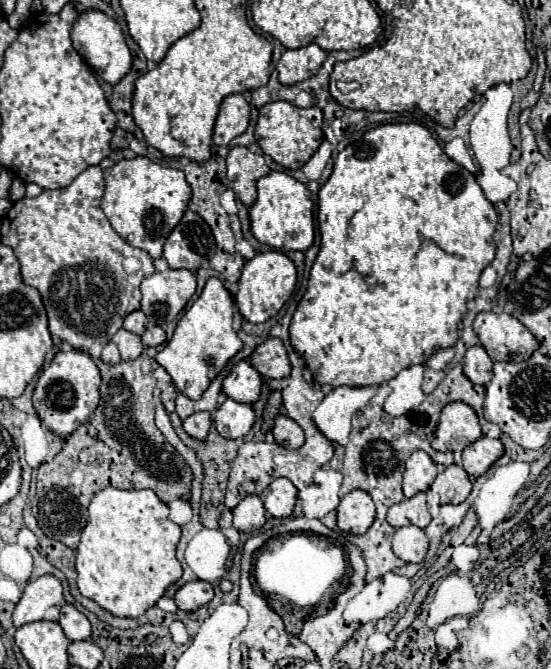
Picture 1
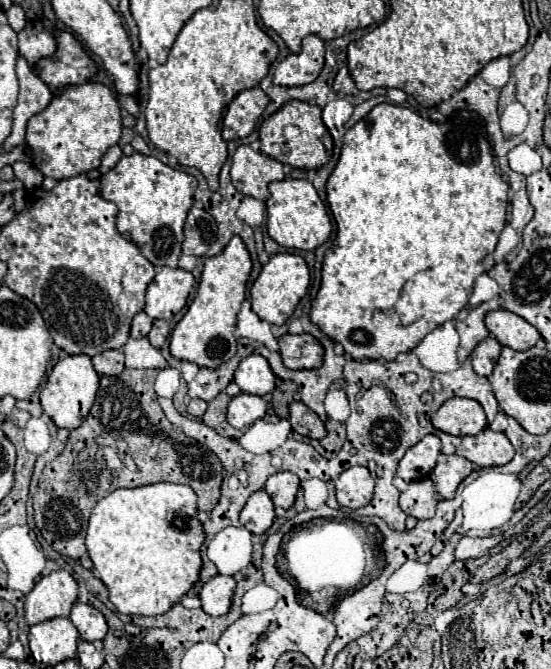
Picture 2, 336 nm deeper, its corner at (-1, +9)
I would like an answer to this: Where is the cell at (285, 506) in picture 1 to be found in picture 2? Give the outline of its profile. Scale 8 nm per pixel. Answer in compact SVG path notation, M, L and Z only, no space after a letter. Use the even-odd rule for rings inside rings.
M289 471L275 473L267 479L265 491L269 493L277 509L289 509L295 503L295 495L299 491L299 477Z

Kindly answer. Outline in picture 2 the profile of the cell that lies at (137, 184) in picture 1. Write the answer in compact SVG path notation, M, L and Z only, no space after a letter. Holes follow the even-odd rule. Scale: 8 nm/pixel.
M135 151L129 157L123 155L109 173L101 175L99 195L117 205L117 231L125 237L129 235L143 257L147 257L155 267L177 267L181 243L185 239L183 223L193 205L195 189L197 181L193 175L171 169L157 157Z

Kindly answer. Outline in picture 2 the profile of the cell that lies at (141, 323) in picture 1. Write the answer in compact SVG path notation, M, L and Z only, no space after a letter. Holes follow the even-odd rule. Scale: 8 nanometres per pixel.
M137 313L133 317L133 323L131 323L131 337L133 339L141 339L141 337L147 337L147 333L151 331L151 325L153 325L153 319L147 315L147 313Z

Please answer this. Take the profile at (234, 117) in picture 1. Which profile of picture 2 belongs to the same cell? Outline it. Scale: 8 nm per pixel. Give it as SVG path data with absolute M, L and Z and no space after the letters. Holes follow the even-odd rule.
M261 87L241 91L227 107L223 119L223 139L231 141L251 135L267 103L269 103L269 95Z

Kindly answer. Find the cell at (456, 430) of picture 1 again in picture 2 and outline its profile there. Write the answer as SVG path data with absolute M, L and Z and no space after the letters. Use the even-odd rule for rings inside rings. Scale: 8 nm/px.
M453 397L445 401L437 413L431 417L435 429L465 437L465 435L477 435L487 427L487 417L483 407L475 399L465 397Z

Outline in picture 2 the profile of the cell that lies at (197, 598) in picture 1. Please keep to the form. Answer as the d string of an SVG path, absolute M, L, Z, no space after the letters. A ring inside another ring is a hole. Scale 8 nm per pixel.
M217 575L203 585L199 599L205 613L219 617L231 609L233 595L235 595L235 579L227 575Z

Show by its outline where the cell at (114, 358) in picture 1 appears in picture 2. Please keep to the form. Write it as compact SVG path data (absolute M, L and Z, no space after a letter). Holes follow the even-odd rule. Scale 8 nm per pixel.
M109 349L109 351L103 351L99 355L93 357L93 367L99 375L119 375L125 365L123 365L123 351L121 349Z

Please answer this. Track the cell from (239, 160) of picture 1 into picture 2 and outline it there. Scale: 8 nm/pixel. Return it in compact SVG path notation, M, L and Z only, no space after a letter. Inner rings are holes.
M241 145L233 155L231 181L235 189L243 195L255 197L259 201L269 199L267 185L285 179L283 165L261 151L253 151L249 145Z

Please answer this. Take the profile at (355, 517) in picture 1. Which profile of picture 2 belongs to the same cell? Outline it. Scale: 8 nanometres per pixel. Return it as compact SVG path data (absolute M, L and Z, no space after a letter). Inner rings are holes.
M349 467L337 479L337 501L343 507L359 509L373 499L373 477L367 467Z

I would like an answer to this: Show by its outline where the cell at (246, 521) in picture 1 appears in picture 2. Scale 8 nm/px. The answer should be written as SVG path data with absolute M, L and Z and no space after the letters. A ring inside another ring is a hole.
M263 489L255 491L241 511L243 527L255 535L261 535L273 525L273 521L275 521L275 511L271 497Z

